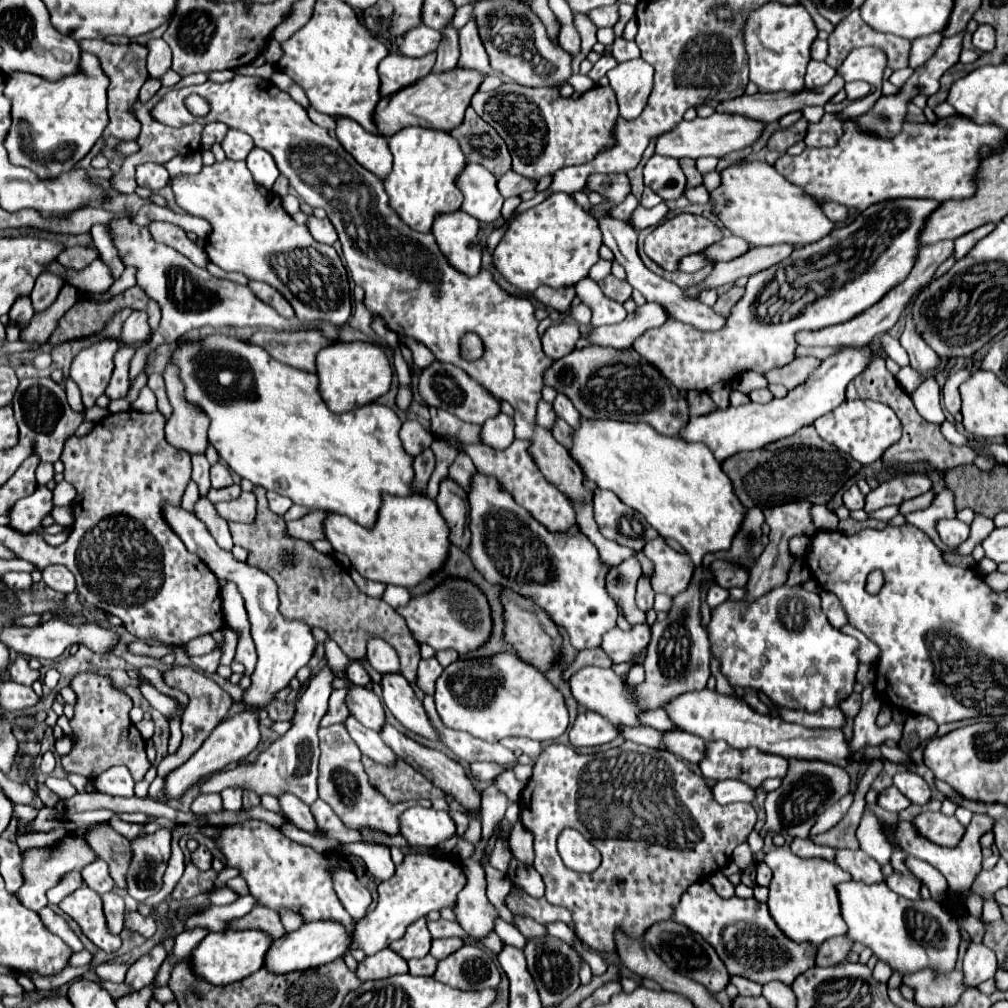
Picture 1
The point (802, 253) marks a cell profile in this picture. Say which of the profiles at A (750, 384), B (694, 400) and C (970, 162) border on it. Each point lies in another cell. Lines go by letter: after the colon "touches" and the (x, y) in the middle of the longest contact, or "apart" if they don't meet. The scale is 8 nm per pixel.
A: touches (748, 370)
B: touches (697, 390)
C: touches (899, 198)

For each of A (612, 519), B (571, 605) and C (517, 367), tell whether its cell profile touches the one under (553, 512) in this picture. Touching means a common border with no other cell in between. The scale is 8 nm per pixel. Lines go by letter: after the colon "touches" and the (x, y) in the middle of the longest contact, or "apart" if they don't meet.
A: apart
B: touches (523, 506)
C: touches (548, 479)

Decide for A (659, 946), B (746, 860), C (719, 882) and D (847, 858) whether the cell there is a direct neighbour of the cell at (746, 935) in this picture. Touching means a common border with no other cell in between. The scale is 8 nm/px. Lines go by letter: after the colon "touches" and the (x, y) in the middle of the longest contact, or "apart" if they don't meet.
A: touches (706, 942)
B: apart
C: touches (716, 891)
D: apart

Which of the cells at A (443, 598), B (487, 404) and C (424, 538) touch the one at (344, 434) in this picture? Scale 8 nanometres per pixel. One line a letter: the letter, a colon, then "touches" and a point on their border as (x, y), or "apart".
A: apart
B: apart
C: touches (378, 511)

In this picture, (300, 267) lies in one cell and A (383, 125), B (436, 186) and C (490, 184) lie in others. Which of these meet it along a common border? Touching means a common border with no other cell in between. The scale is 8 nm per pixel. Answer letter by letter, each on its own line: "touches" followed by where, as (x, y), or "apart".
A: apart
B: apart
C: apart

